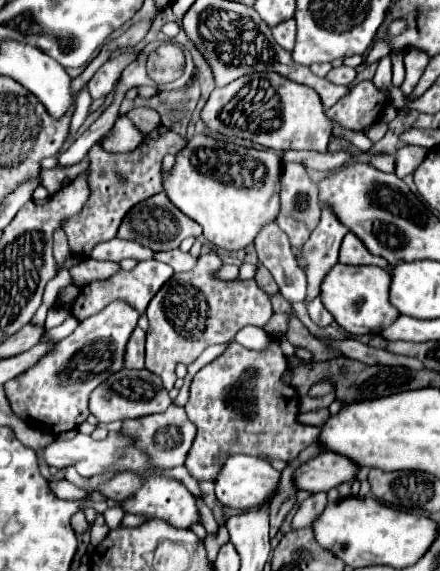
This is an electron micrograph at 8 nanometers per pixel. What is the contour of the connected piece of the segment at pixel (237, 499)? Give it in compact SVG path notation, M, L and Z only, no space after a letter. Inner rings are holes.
M233 455L229 461L223 465L217 481L215 481L215 495L217 499L231 509L257 509L257 505L267 505L273 501L275 493L279 489L279 471L271 467L269 461L249 457L249 455Z

